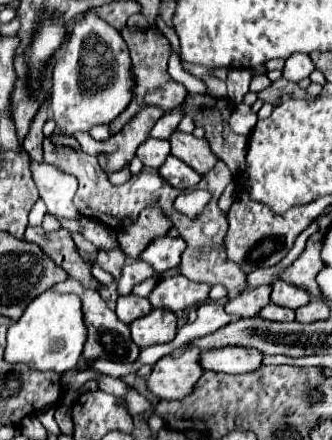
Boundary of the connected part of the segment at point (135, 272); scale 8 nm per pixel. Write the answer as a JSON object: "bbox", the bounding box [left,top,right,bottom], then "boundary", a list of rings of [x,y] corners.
{"bbox":[117,259,179,295],"boundary":[[[137,259],[137,261],[131,261],[131,263],[127,263],[127,265],[123,267],[121,277],[119,277],[119,281],[117,281],[117,293],[119,293],[119,295],[130,294],[133,285],[141,283],[141,281],[147,279],[147,277],[169,277],[169,275],[177,275],[177,273],[179,273],[179,271],[177,271],[177,267],[175,267],[175,269],[167,271],[165,275],[155,275],[155,271],[149,267],[149,263],[145,263],[143,259]]]}

